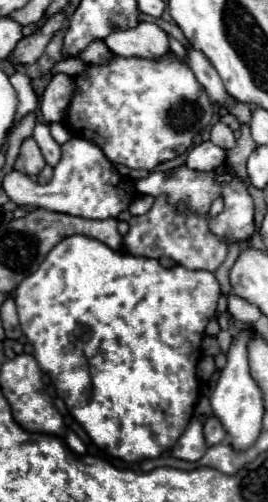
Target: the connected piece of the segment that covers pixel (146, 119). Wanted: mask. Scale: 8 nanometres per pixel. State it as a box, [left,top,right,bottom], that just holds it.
[63,54,213,170]

